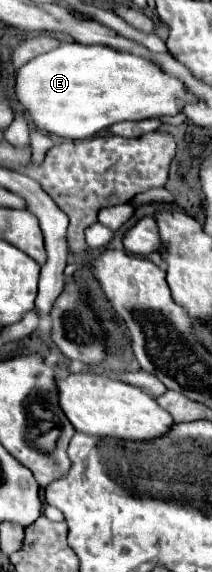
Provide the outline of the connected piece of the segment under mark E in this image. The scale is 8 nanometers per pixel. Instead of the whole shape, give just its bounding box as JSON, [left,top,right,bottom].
[16,43,196,139]

